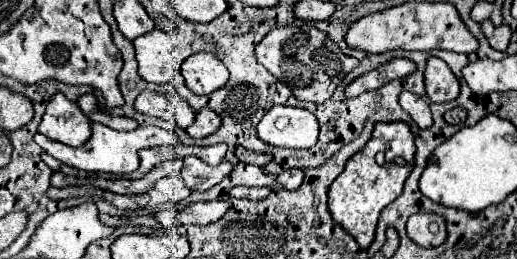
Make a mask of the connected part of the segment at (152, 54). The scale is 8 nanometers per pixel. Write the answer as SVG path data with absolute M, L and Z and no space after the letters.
M154 28L152 32L138 36L134 42L138 74L146 82L166 84L178 70L178 54L174 36Z

